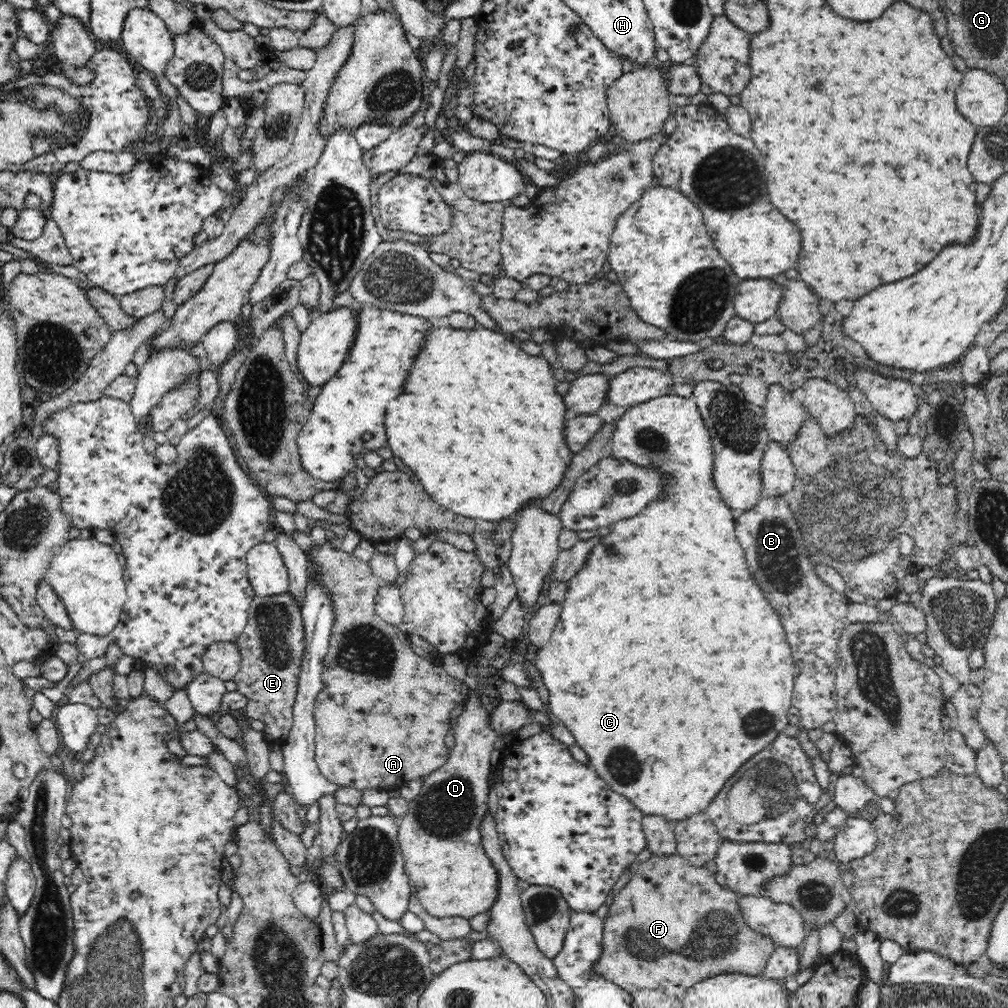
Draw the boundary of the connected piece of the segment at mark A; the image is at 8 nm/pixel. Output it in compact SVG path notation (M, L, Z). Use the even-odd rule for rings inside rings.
M326 542L320 548L312 550L314 561L320 565L322 571L322 583L332 591L334 599L334 609L336 609L336 622L332 628L332 638L328 654L324 658L324 670L322 672L323 689L318 694L316 705L314 707L315 719L315 761L319 767L320 773L332 784L340 787L351 787L364 791L366 789L396 790L404 787L408 782L419 782L428 774L432 774L443 766L448 760L449 754L446 747L446 735L449 732L450 713L463 702L462 681L458 681L449 673L444 671L441 666L436 666L431 661L431 657L420 657L410 649L411 641L409 637L402 633L397 626L388 624L383 618L377 615L375 611L375 596L378 594L378 588L384 583L378 575L374 574L368 561L356 558L352 553L346 553L342 550L336 551Z

